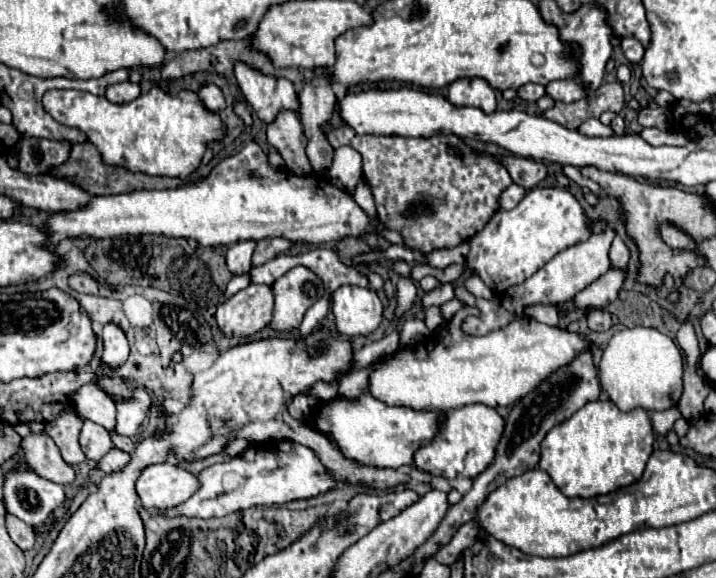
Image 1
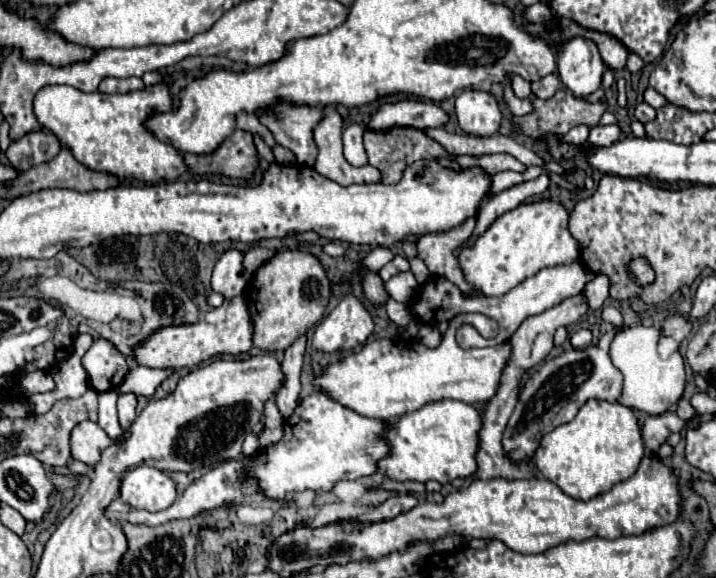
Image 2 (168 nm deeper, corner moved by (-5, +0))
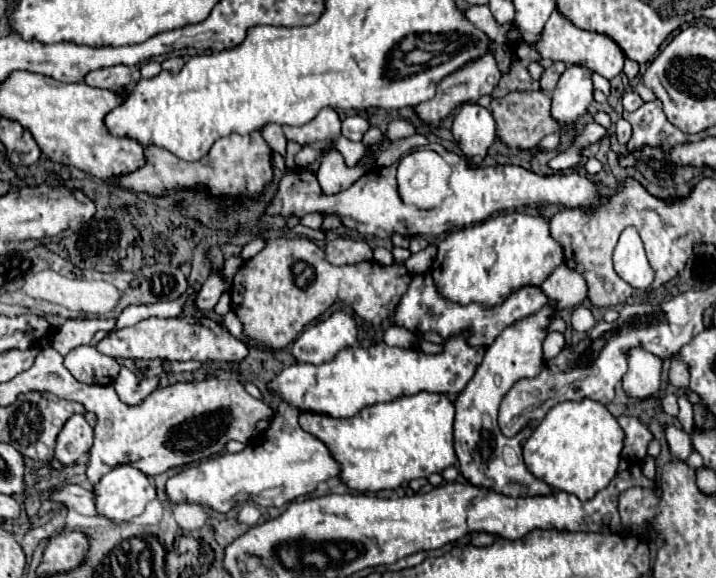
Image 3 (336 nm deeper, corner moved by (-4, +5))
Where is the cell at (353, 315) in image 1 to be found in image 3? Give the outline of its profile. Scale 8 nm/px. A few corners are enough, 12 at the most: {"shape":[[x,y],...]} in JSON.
{"shape":[[343,309],[309,325],[293,343],[299,363],[323,363],[357,341]]}

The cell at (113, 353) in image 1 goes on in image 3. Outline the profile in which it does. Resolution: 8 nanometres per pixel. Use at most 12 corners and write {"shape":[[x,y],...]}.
{"shape":[[95,345],[69,351],[65,367],[87,385],[111,385],[121,371]]}

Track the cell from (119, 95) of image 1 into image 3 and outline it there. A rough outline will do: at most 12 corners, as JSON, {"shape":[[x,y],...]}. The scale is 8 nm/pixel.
{"shape":[[125,65],[91,71],[85,83],[101,89],[127,89],[133,85]]}

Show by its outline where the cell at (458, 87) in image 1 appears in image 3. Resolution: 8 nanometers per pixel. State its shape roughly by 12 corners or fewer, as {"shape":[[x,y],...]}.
{"shape":[[463,103],[453,137],[471,163],[495,139],[487,107]]}

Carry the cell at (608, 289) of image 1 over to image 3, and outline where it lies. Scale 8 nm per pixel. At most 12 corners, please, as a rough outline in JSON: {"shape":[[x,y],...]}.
{"shape":[[557,303],[507,329],[455,401],[463,477],[503,495],[547,495],[523,461],[529,433],[497,411],[539,375]]}

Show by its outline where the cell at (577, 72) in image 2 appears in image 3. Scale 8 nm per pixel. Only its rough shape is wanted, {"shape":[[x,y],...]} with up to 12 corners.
{"shape":[[569,65],[551,93],[553,117],[573,125],[593,101],[591,71]]}

